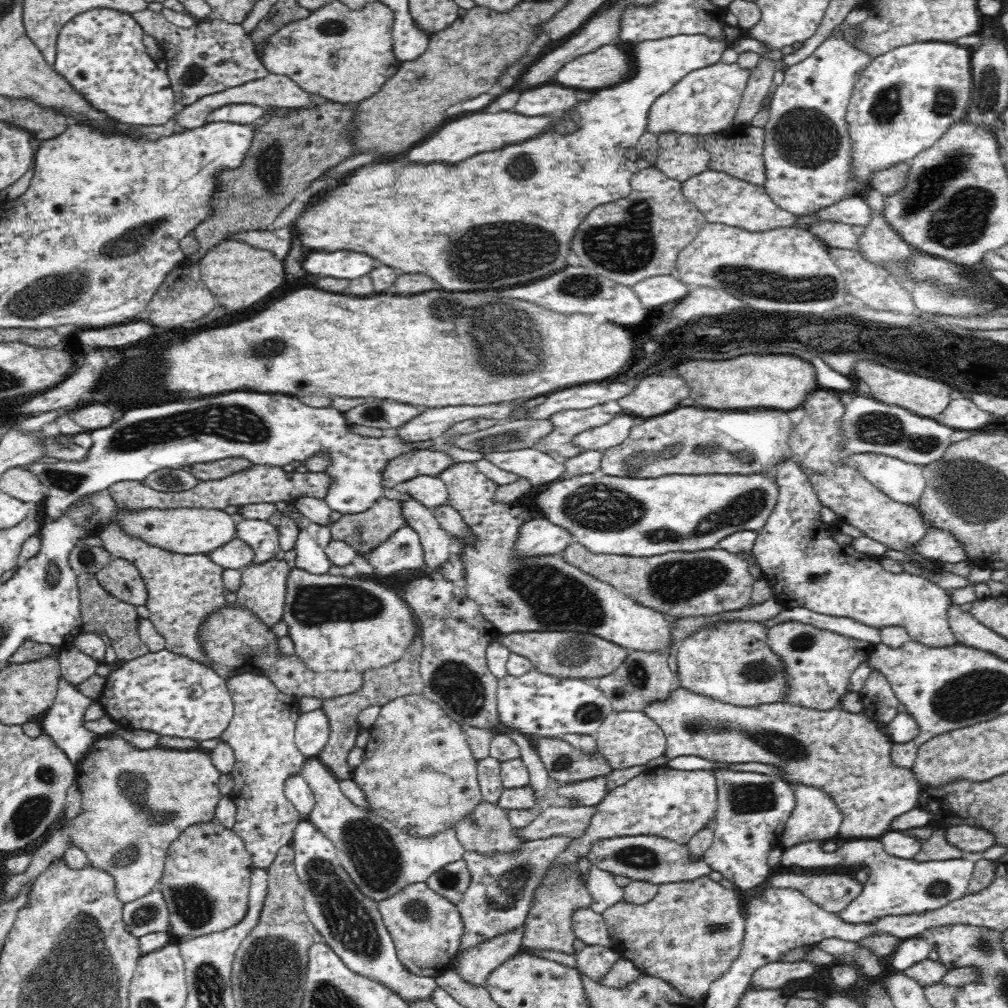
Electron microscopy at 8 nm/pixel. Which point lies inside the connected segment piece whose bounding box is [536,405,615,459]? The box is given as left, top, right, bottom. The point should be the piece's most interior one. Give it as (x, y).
(566, 424)

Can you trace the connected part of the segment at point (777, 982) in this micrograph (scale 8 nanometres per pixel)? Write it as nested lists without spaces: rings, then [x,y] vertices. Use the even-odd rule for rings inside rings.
[[[779,960],[758,968],[754,974],[754,985],[764,989],[782,989],[791,980],[812,977],[817,966],[808,962],[780,962]]]

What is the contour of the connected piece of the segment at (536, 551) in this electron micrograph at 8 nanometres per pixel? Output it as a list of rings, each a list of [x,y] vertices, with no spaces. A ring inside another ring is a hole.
[[[542,516],[525,519],[518,530],[519,538],[513,555],[515,559],[560,555],[568,544],[575,543],[568,530],[552,524]]]

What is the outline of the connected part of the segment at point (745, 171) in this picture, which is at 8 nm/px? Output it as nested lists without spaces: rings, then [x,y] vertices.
[[[735,124],[733,128],[725,129],[699,137],[700,142],[714,156],[708,162],[708,171],[718,171],[729,174],[746,182],[763,186],[766,180],[763,146],[766,136],[765,127],[756,127],[753,124]]]

